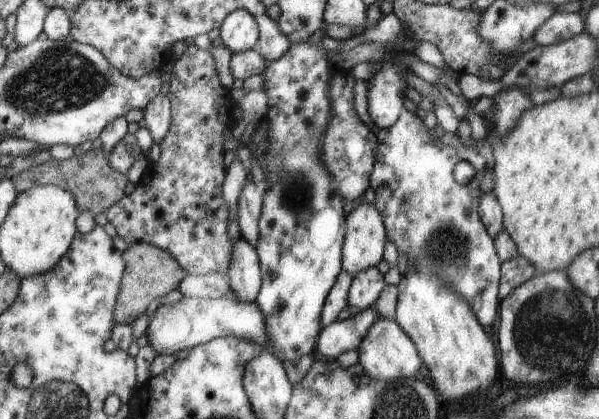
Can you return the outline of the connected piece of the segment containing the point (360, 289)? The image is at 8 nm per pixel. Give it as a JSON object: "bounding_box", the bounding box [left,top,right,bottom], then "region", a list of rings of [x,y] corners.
{"bounding_box":[348,266,386,310],"region":[[[377,266],[368,267],[354,275],[348,293],[348,307],[361,310],[373,307],[386,287],[385,274]]]}

